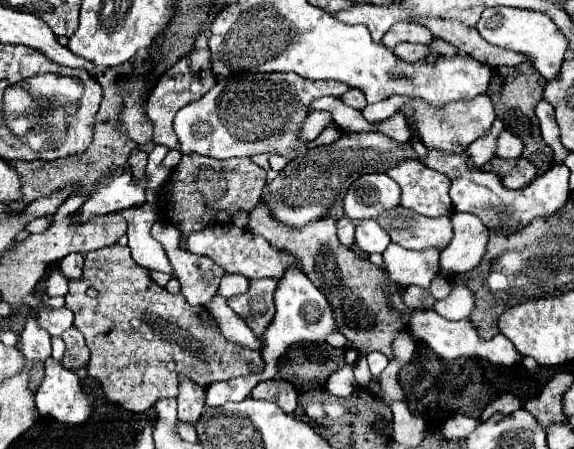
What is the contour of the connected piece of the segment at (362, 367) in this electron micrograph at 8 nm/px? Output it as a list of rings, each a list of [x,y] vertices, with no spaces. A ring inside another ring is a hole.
[[[366,356],[364,358],[358,358],[358,364],[356,364],[356,382],[358,384],[364,384],[364,382],[368,382],[370,378],[372,378],[372,374],[370,374],[370,370],[368,370],[368,364],[366,364]]]

